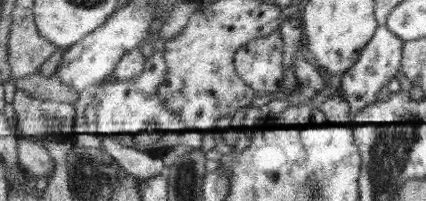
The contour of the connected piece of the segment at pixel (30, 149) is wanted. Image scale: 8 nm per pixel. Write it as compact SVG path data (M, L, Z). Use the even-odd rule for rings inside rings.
M19 137L19 159L21 166L32 176L44 178L50 177L51 180L55 172L55 159L52 158L50 151L43 145L33 140L33 137Z

